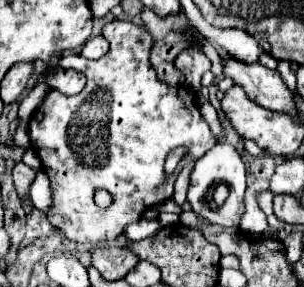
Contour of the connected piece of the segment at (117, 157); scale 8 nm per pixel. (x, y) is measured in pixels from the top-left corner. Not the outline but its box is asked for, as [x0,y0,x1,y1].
[29,20,217,244]

